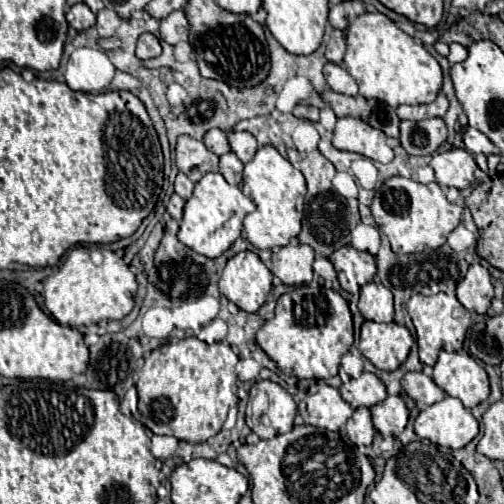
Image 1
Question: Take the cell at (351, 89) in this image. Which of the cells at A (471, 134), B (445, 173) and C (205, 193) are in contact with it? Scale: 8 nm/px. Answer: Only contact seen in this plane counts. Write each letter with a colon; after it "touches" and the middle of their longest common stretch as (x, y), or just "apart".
A: apart
B: apart
C: apart

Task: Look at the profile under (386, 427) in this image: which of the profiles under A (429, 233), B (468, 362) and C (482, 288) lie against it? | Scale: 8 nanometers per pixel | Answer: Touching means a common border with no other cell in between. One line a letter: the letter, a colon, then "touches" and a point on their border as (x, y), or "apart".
A: apart
B: apart
C: apart

